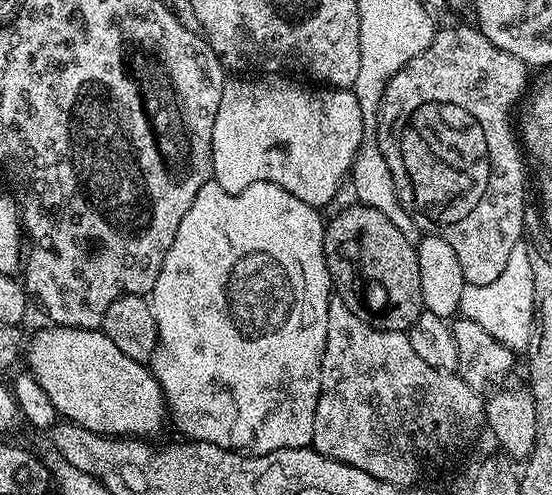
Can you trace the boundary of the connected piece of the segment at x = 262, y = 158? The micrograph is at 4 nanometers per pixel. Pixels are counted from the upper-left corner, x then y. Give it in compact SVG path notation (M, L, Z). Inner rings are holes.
M249 75L234 77L237 77L234 81L233 78L226 80L223 99L219 99L219 111L215 111L212 180L228 193L243 191L256 181L270 181L295 195L295 199L303 199L303 203L314 207L327 204L340 191L341 184L344 181L346 184L355 155L367 137L363 113L359 111L353 92L310 87L285 75L261 75L256 78L258 81L252 81Z

